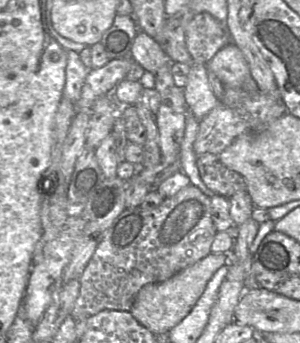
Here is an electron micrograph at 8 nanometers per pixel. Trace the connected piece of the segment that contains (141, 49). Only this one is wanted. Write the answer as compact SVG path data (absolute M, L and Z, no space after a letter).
M138 30L134 38L130 58L153 75L163 64L170 60L160 44L141 30Z

